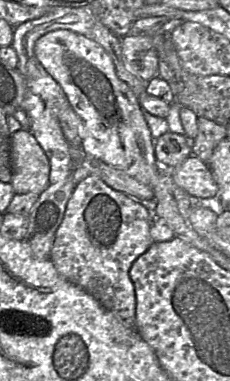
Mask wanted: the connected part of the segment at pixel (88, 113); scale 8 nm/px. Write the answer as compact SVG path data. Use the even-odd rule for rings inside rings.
M56 30L41 36L35 43L34 51L45 70L60 85L70 106L81 120L81 144L87 160L100 160L154 188L159 172L164 168L155 157L155 140L145 121L138 97L129 85L118 77L116 66L104 48L84 35L70 30Z

